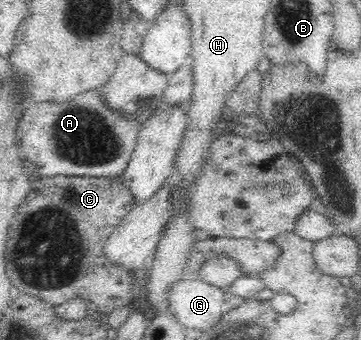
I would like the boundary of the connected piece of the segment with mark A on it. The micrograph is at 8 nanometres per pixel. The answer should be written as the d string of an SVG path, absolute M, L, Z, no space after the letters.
M96 91L81 93L66 103L38 102L27 105L16 125L23 161L31 175L46 177L122 177L140 133L138 120L108 111Z

